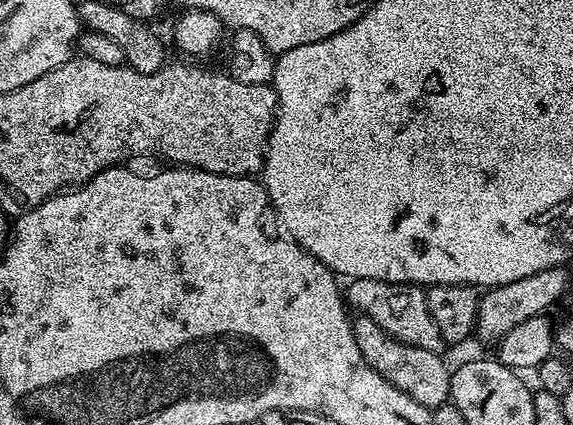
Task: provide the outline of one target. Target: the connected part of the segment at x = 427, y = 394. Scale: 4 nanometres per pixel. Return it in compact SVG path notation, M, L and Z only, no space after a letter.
M362 316L354 319L355 339L357 348L361 348L361 356L385 380L389 380L405 396L417 400L422 406L437 407L448 401L451 396L451 370L439 359L440 355L433 350L417 348L389 336L389 332L382 330L373 320Z

